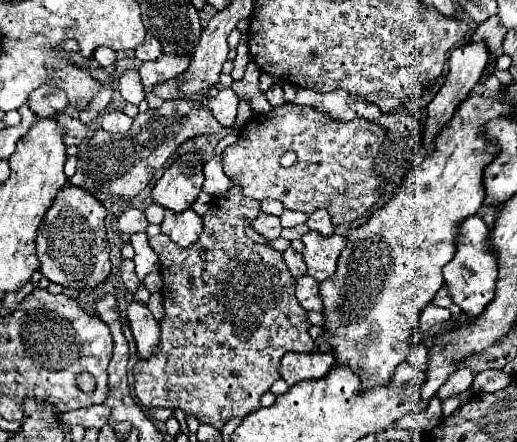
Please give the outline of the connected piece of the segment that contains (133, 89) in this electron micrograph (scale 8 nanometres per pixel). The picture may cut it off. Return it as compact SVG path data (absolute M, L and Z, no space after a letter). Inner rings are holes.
M137 70L121 74L121 78L119 78L119 92L131 104L139 104L141 100L145 100L145 90L143 90L141 76L139 76Z

